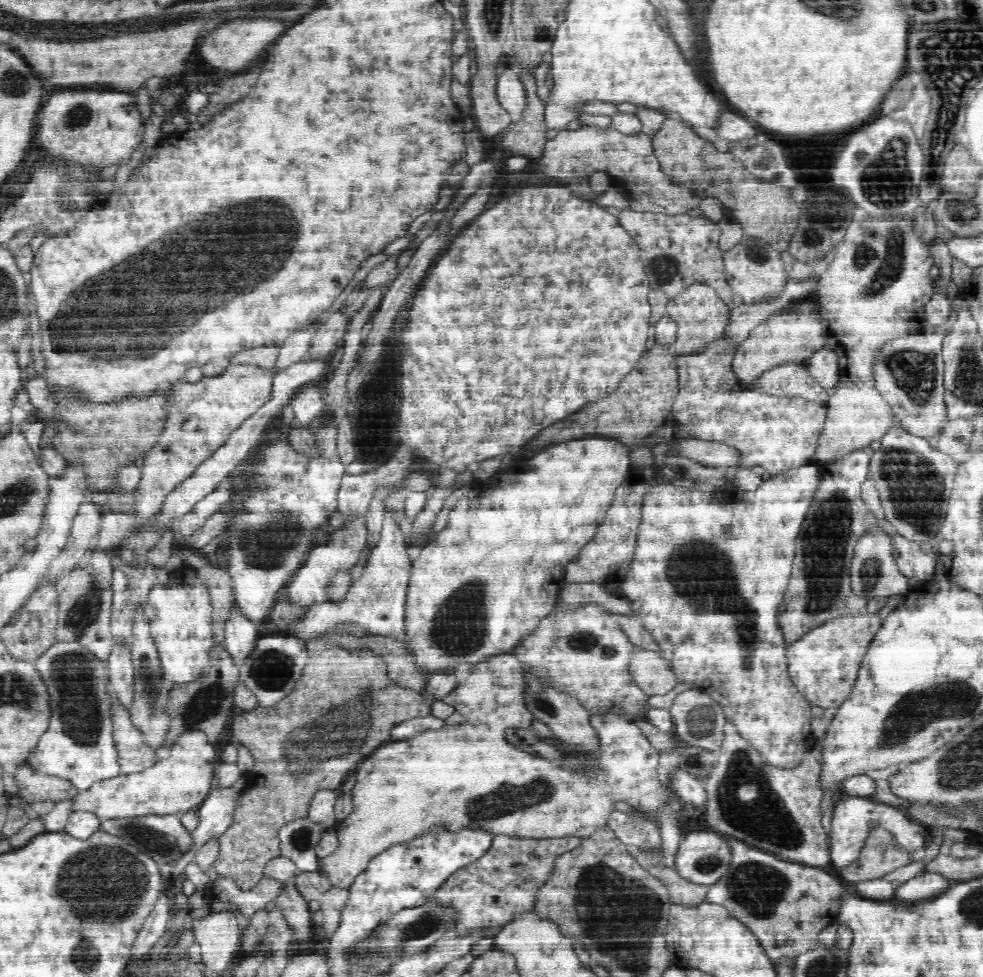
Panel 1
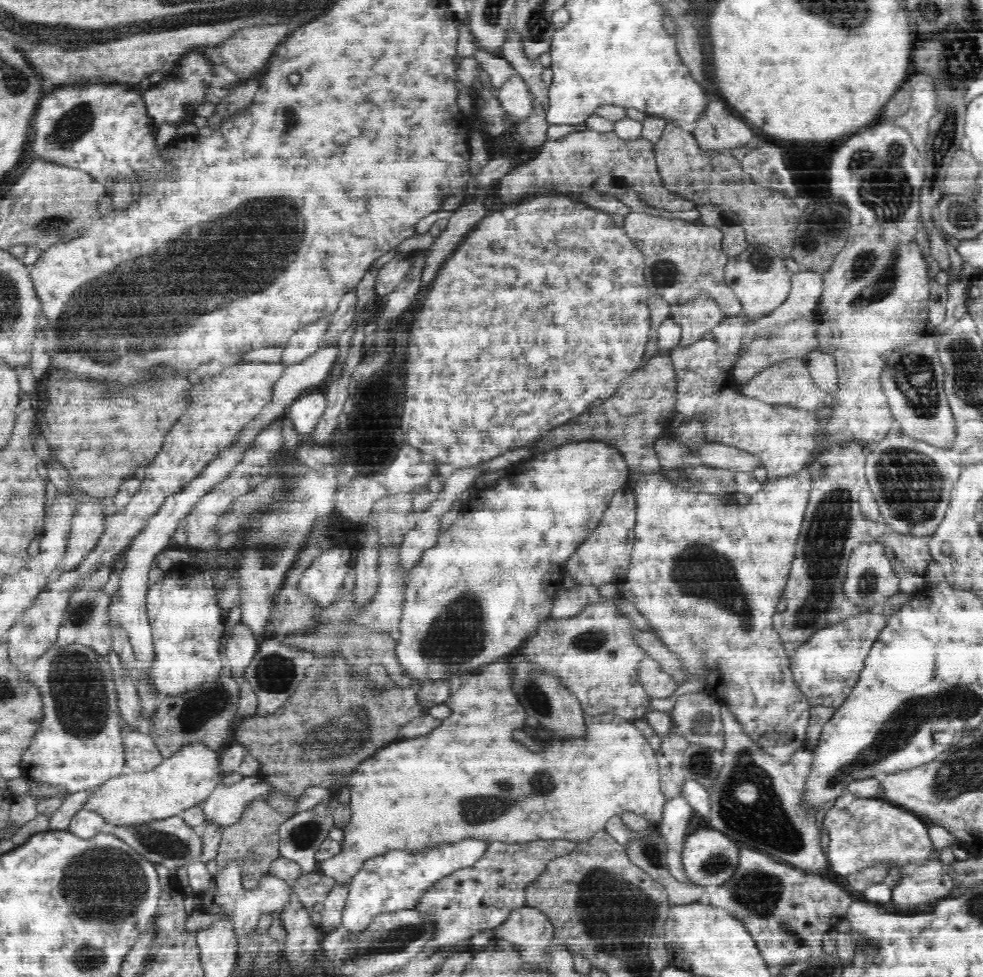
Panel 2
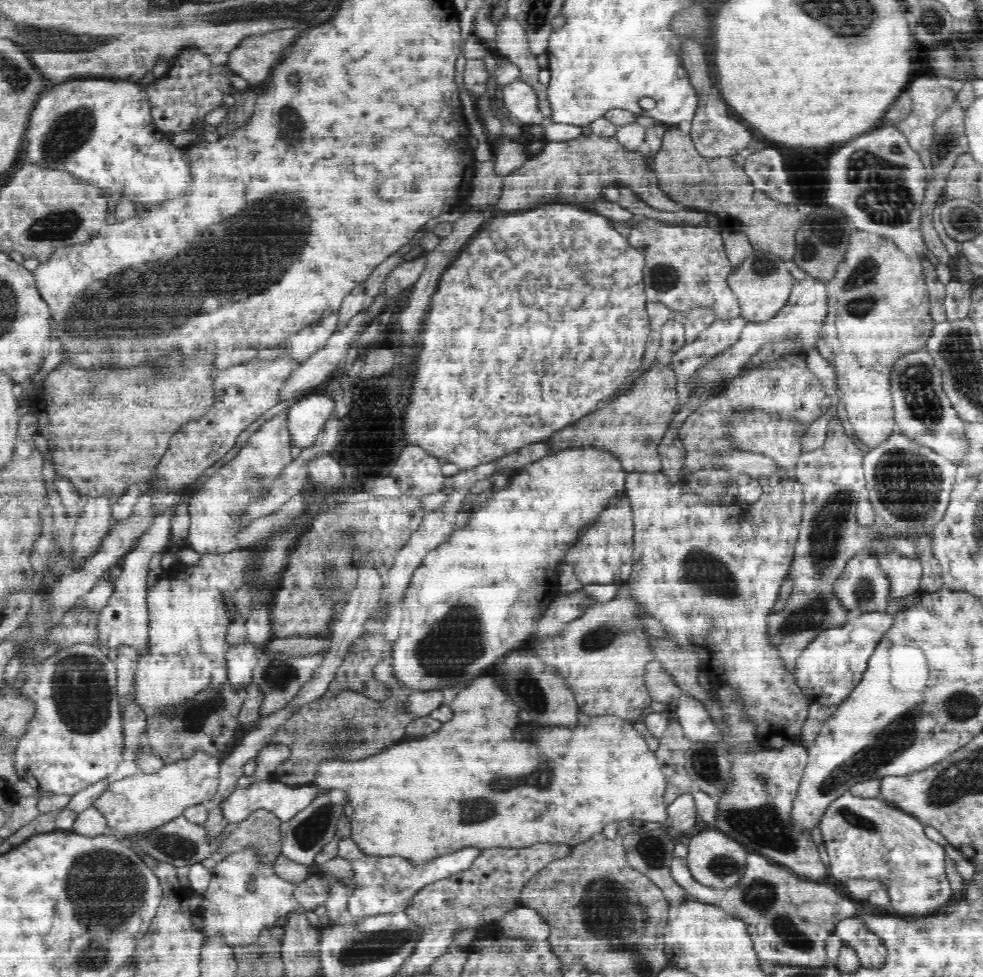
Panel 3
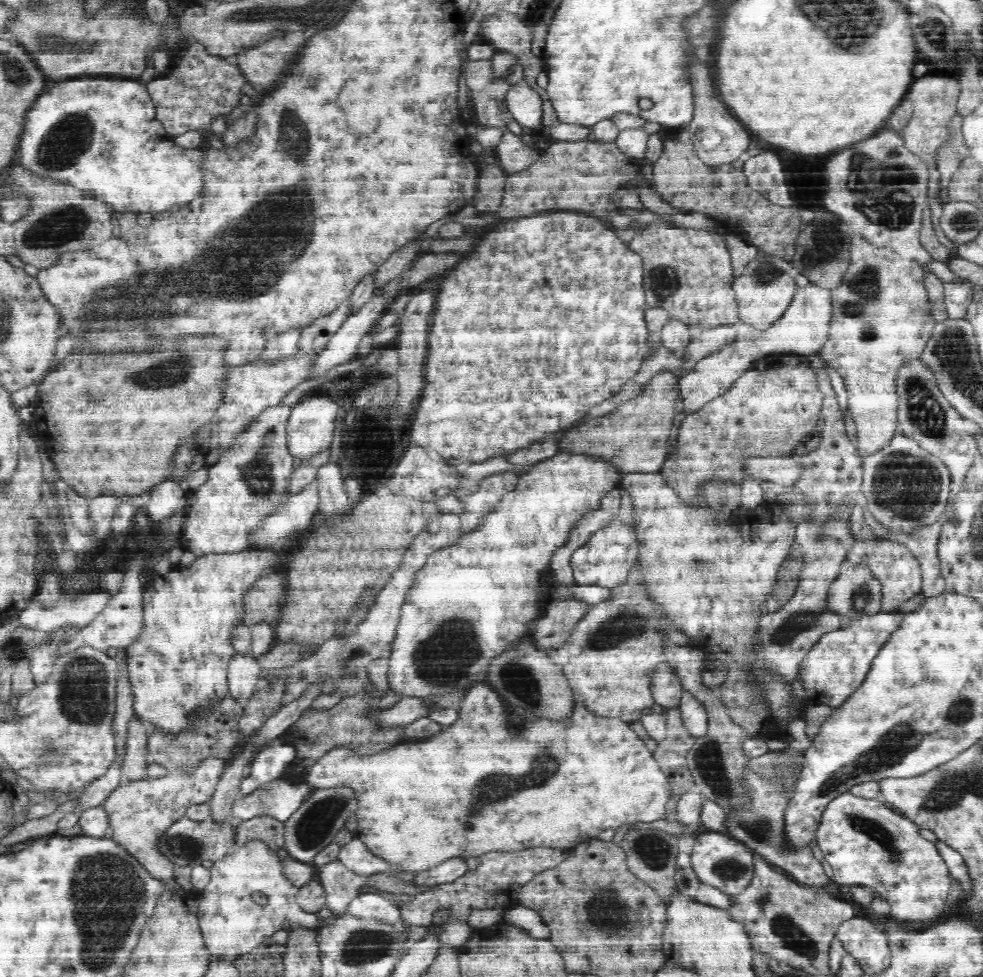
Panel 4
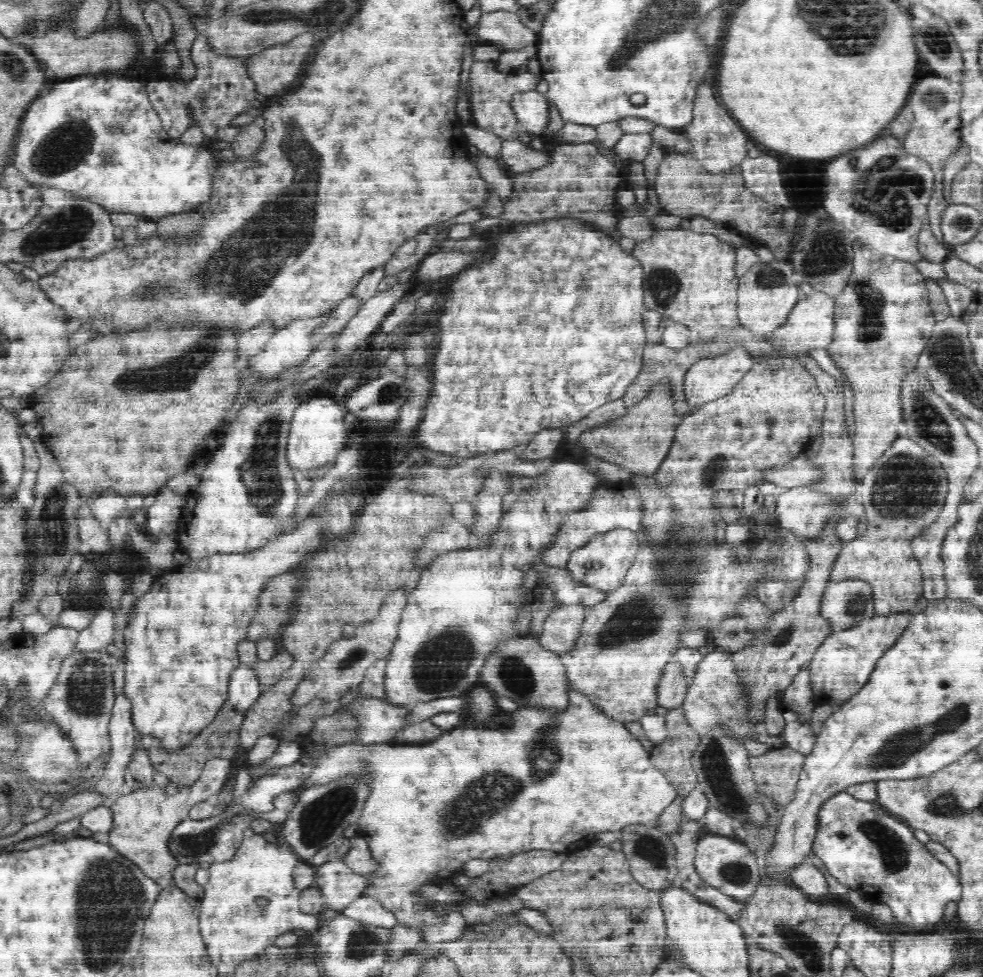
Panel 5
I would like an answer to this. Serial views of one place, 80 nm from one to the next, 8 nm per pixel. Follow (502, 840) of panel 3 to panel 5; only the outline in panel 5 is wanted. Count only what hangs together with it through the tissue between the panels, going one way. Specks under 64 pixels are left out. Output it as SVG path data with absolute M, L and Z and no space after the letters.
M476 684L476 686L478 688L471 688L465 695L465 710L462 711L461 722L441 736L430 741L425 741L426 744L404 743L396 745L393 743L370 743L365 745L364 743L354 743L332 747L321 757L314 760L314 766L310 768L310 774L304 778L304 784L308 787L328 786L327 784L348 777L358 779L358 782L362 782L367 786L367 800L362 806L362 812L360 812L360 817L357 820L359 826L357 836L362 837L368 842L372 856L377 857L381 861L381 870L373 872L370 875L375 883L366 889L362 896L377 897L386 908L393 909L397 913L399 924L409 924L414 928L421 928L426 933L426 938L424 938L426 943L450 944L460 942L464 938L466 934L465 930L468 926L466 920L459 912L452 912L444 917L437 917L433 909L420 911L416 907L423 900L420 895L416 894L418 886L430 882L430 880L424 880L424 876L430 876L430 872L436 872L438 868L460 868L460 866L463 866L472 858L488 859L490 856L498 856L498 854L520 854L520 852L528 850L554 850L556 852L567 853L576 842L584 840L586 836L597 835L599 832L610 830L620 832L624 827L630 825L654 824L662 812L666 810L666 807L677 796L664 773L654 766L651 760L651 753L648 754L642 748L642 744L630 734L630 730L626 728L625 724L605 716L603 712L596 711L578 692L570 692L568 710L561 712L561 715L555 715L554 711L538 711L523 708L513 713L512 720L514 720L514 726L512 728L490 728L490 722L500 712L498 703L496 703L498 698L494 692L486 689L484 685Z

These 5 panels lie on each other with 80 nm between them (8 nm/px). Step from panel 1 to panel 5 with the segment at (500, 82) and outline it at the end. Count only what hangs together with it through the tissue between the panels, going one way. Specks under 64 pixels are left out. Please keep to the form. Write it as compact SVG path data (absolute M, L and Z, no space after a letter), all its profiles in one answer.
M536 89L512 94L510 104L519 126L524 126L530 134L542 134L548 118L547 101L545 95Z

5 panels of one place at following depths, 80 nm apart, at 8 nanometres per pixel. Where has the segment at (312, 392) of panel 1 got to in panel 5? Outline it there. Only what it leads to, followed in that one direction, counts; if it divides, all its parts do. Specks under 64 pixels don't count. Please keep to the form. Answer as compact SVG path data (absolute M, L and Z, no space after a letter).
M331 396L303 398L295 408L290 420L290 432L287 440L288 461L293 468L306 470L312 466L323 467L335 460L338 451L344 451L344 443L350 426L343 418L346 410Z

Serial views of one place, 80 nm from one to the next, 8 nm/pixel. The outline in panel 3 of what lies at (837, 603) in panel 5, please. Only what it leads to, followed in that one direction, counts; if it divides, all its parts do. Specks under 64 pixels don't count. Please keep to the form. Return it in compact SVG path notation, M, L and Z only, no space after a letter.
M871 546L858 550L848 561L841 578L837 580L836 593L853 615L870 611L885 612L891 593L891 580L887 577L888 570L885 570L879 560L880 556Z

